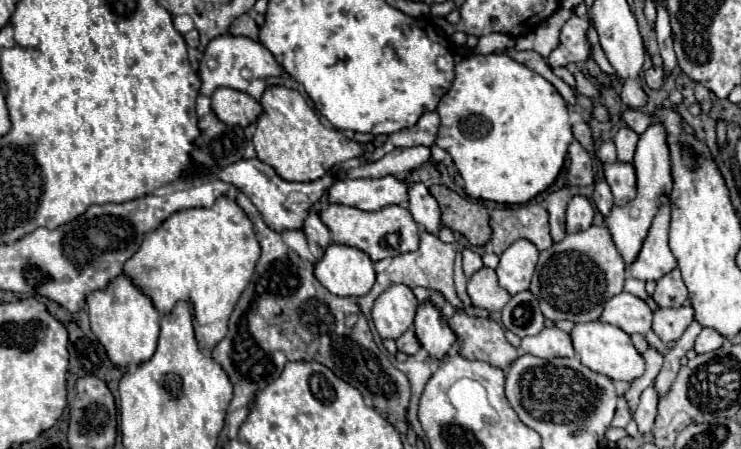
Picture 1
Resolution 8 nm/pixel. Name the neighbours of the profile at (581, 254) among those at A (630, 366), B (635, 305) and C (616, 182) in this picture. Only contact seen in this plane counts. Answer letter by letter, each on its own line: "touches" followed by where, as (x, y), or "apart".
A: touches (587, 321)
B: touches (607, 301)
C: apart

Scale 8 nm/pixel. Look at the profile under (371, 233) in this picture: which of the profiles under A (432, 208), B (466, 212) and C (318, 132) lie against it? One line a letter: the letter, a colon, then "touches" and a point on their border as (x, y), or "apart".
A: touches (412, 216)
B: apart
C: apart

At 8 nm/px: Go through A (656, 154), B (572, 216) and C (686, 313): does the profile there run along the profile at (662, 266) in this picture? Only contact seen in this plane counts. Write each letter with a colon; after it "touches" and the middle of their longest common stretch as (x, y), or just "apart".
A: touches (647, 233)
B: apart
C: apart

